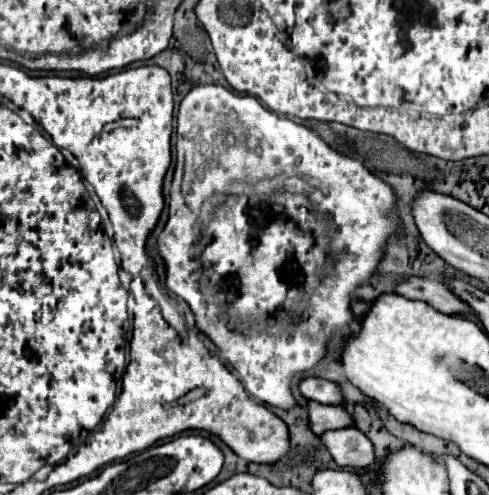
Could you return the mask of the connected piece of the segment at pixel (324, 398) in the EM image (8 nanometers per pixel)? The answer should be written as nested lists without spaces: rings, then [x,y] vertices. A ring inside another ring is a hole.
[[[304,378],[298,384],[298,390],[304,398],[316,400],[320,404],[340,404],[342,402],[340,388],[328,380],[322,380],[322,378]]]

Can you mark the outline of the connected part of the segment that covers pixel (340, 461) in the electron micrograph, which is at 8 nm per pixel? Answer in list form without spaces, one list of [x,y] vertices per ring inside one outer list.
[[[356,428],[324,432],[320,440],[334,462],[342,468],[368,468],[374,464],[374,446]]]

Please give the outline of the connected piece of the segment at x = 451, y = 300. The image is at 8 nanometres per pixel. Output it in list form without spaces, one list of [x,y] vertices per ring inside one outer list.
[[[410,276],[408,280],[396,284],[396,290],[410,300],[428,302],[430,306],[434,306],[444,314],[462,314],[468,310],[468,306],[460,298],[456,298],[446,284],[436,282],[432,278]]]

